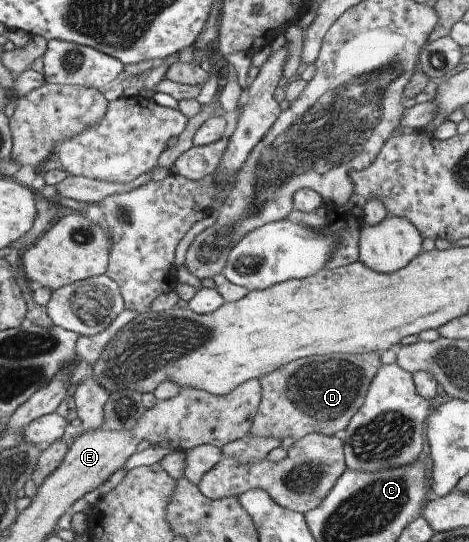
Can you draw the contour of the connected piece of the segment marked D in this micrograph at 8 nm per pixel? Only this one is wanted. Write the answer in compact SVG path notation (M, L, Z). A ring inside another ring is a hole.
M376 352L362 355L332 354L300 358L263 375L258 379L261 400L249 433L254 437L276 438L280 441L284 437L290 437L294 442L308 434L340 436L348 420L362 405L365 391L380 366L379 353Z

